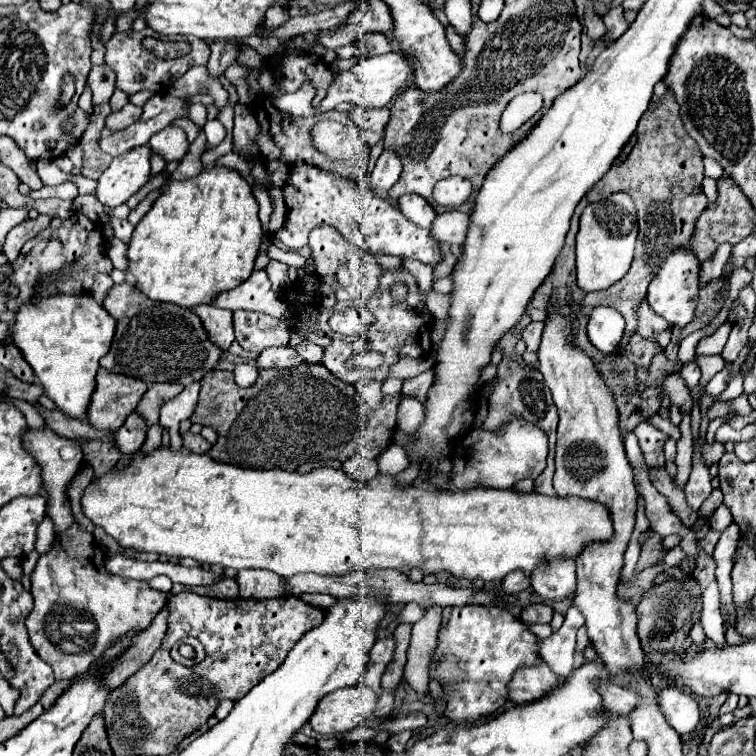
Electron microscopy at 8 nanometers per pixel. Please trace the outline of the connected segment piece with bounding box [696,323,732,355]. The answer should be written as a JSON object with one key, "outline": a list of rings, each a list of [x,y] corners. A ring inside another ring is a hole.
{"outline":[[[724,323],[714,335],[700,339],[700,343],[696,347],[696,355],[720,355],[728,341],[730,329],[732,329],[732,323]]]}

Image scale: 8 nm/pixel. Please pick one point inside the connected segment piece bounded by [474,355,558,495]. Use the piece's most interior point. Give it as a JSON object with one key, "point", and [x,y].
{"point":[520,392]}

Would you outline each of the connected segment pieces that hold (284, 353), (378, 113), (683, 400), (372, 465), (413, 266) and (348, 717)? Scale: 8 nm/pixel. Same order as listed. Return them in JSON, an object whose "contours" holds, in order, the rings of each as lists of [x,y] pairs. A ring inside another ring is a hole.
{"contours":[[[[270,347],[268,351],[262,351],[256,359],[258,369],[292,369],[302,363],[300,355],[292,347]]],[[[352,109],[350,119],[358,125],[362,139],[372,147],[384,137],[384,129],[390,119],[390,111],[384,109]]],[[[672,373],[664,378],[663,391],[669,396],[671,403],[690,415],[693,400],[684,380],[679,373]]],[[[356,455],[356,457],[342,463],[342,471],[358,483],[368,483],[370,479],[374,479],[378,475],[378,465],[374,459],[366,459],[366,457]]],[[[404,259],[403,265],[415,277],[420,289],[421,300],[425,303],[427,294],[433,284],[433,268],[414,259]]],[[[356,685],[352,689],[346,687],[320,699],[308,723],[320,735],[332,737],[338,733],[346,733],[370,719],[376,709],[376,703],[376,693],[366,685]]]]}

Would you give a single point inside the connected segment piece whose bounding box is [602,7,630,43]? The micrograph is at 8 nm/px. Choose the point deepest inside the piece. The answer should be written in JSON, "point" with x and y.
{"point":[617,25]}

